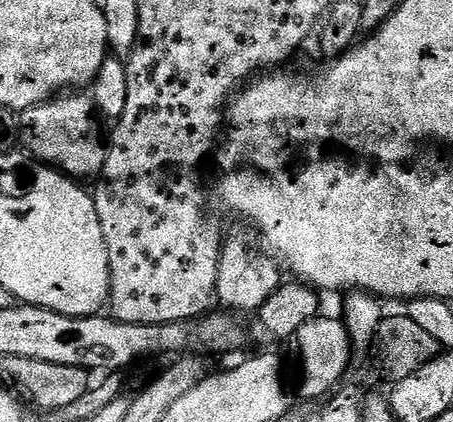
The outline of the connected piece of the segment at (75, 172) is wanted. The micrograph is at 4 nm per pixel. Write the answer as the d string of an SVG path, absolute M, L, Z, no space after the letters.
M59 94L44 104L22 109L18 113L19 134L22 147L36 160L40 160L42 164L48 164L51 168L57 169L58 172L70 176L76 181L91 182L99 177L105 166L107 144L105 143L105 132L99 129L101 116L95 107L94 99L87 94L79 95L83 94Z

